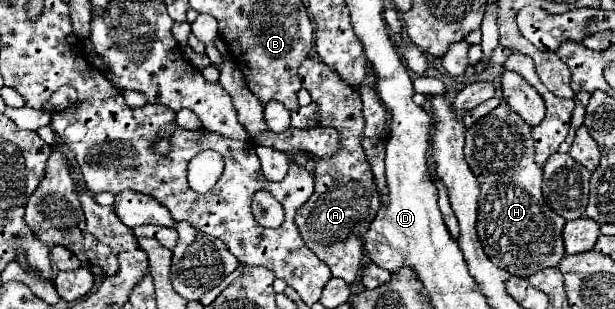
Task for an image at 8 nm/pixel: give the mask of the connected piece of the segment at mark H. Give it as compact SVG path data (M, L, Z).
M509 110L509 122L491 122L491 126L471 126L465 130L465 158L481 184L481 194L477 202L479 242L495 266L507 270L513 276L523 276L523 278L527 278L537 270L557 266L559 260L565 256L565 248L561 242L561 230L565 218L561 218L551 208L547 208L541 194L543 170L541 166L535 164L533 154L535 150L531 140L531 126L525 124L525 120L517 116L513 110Z

